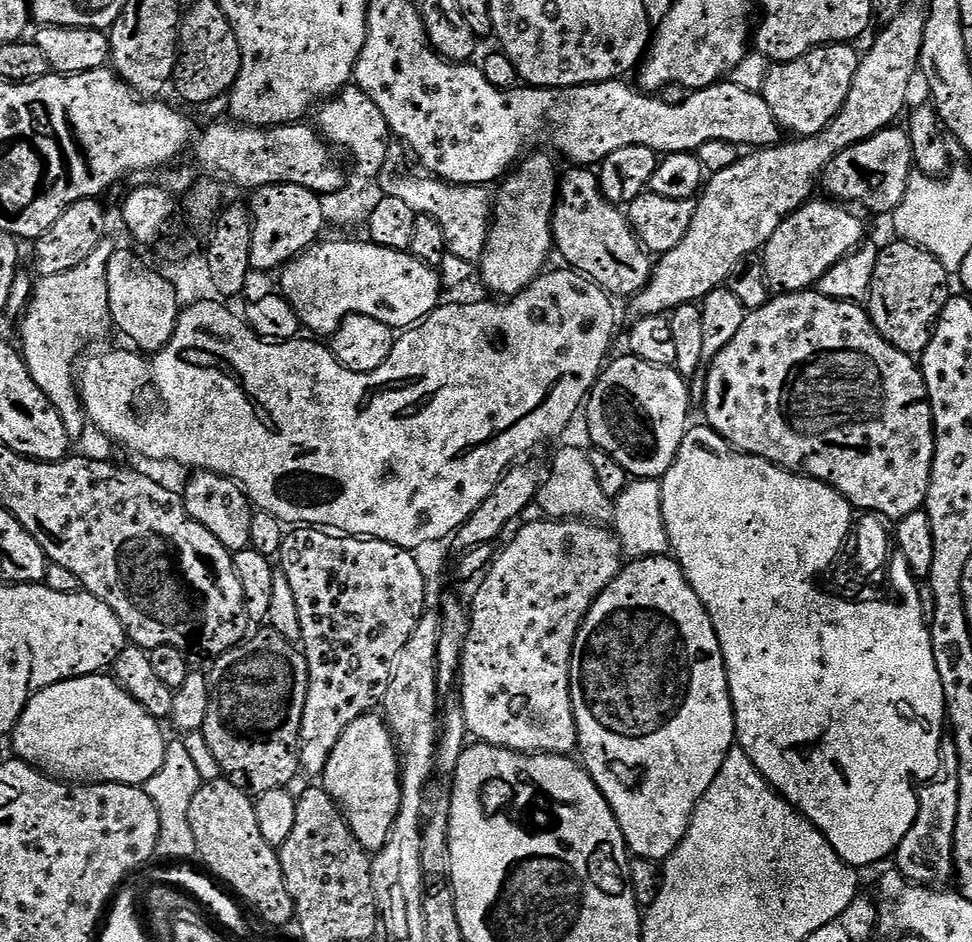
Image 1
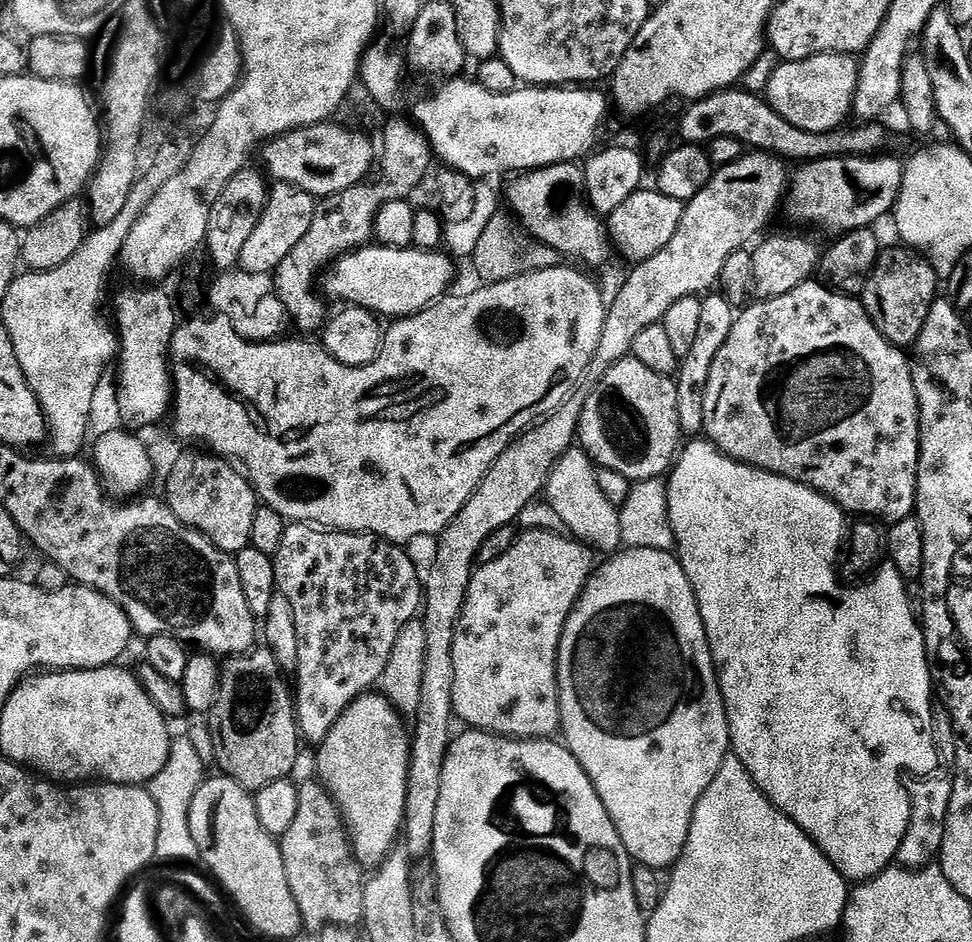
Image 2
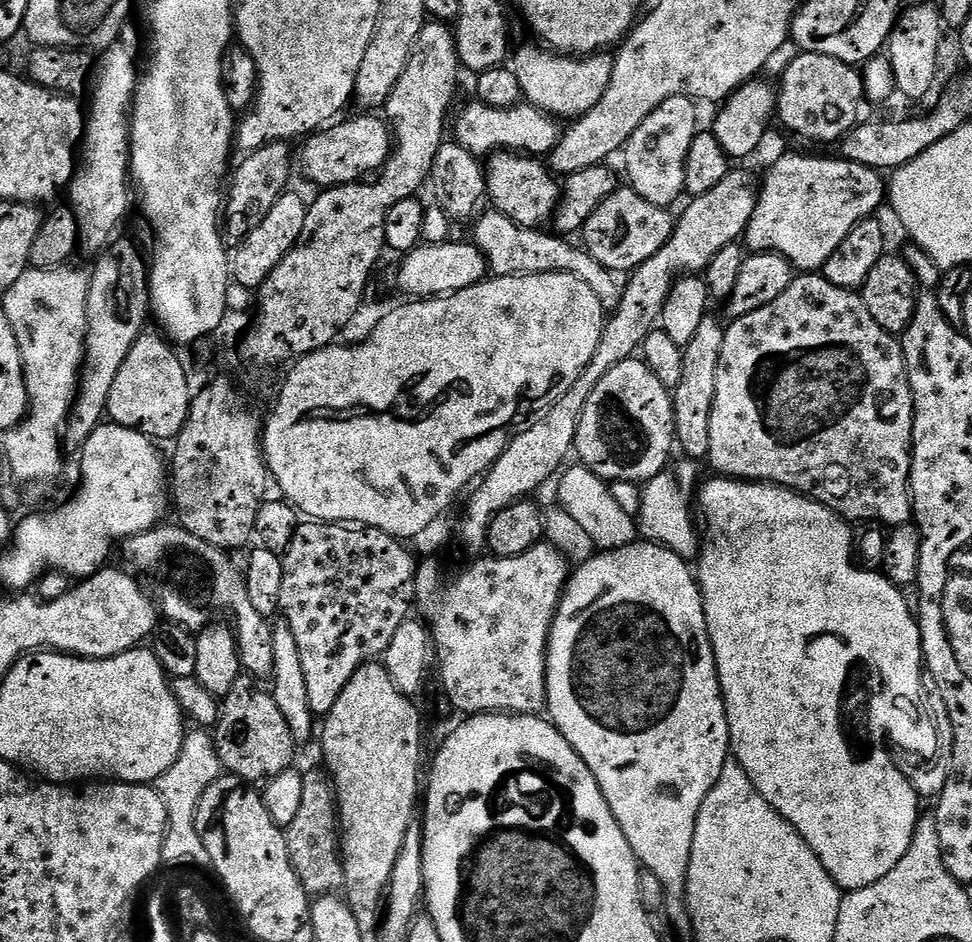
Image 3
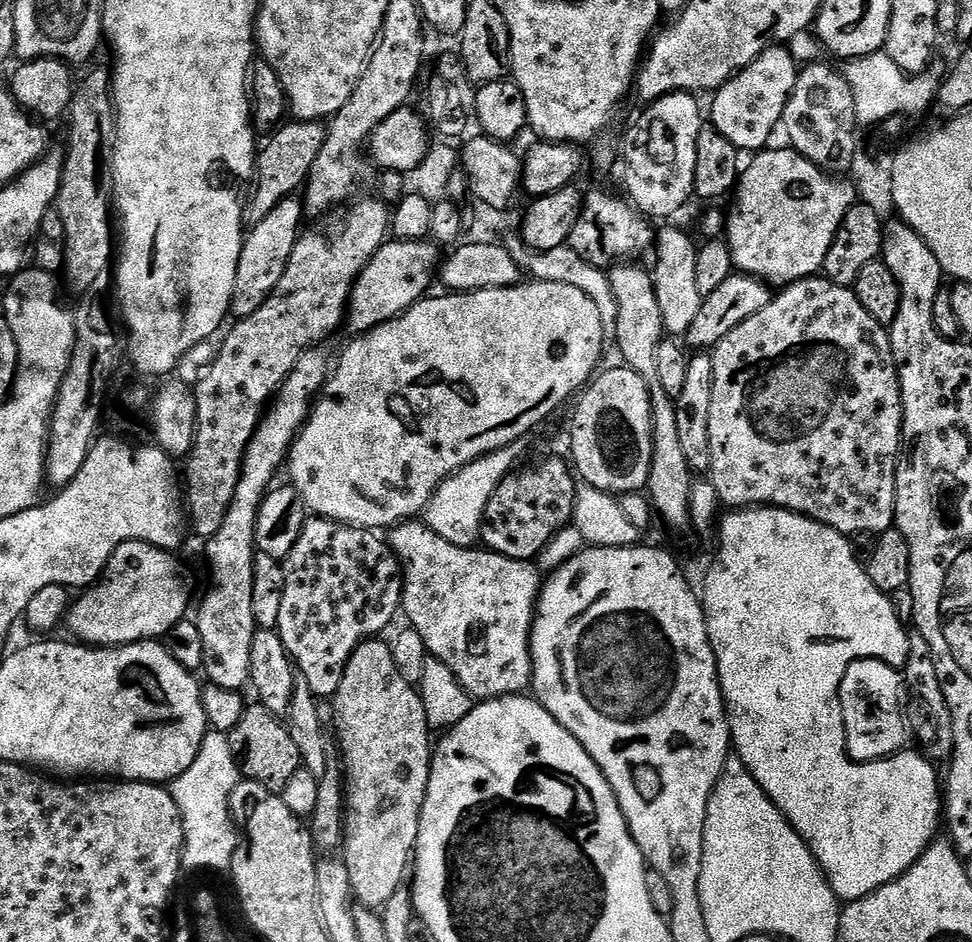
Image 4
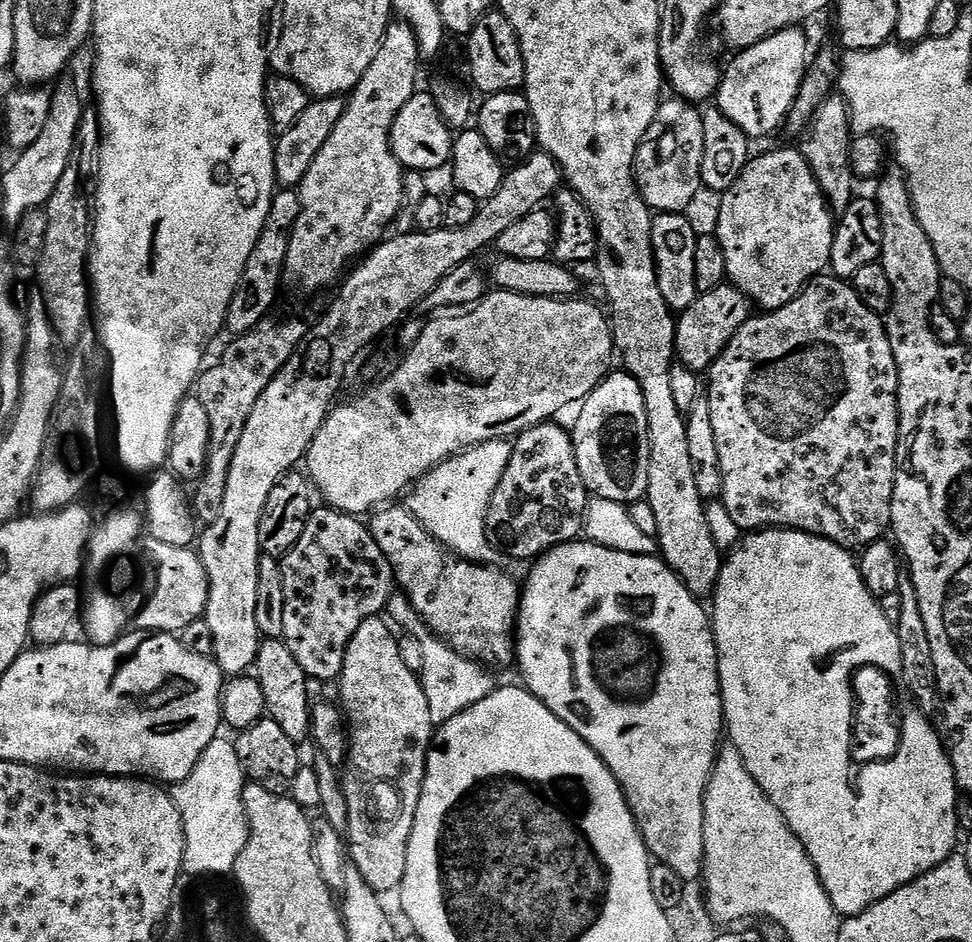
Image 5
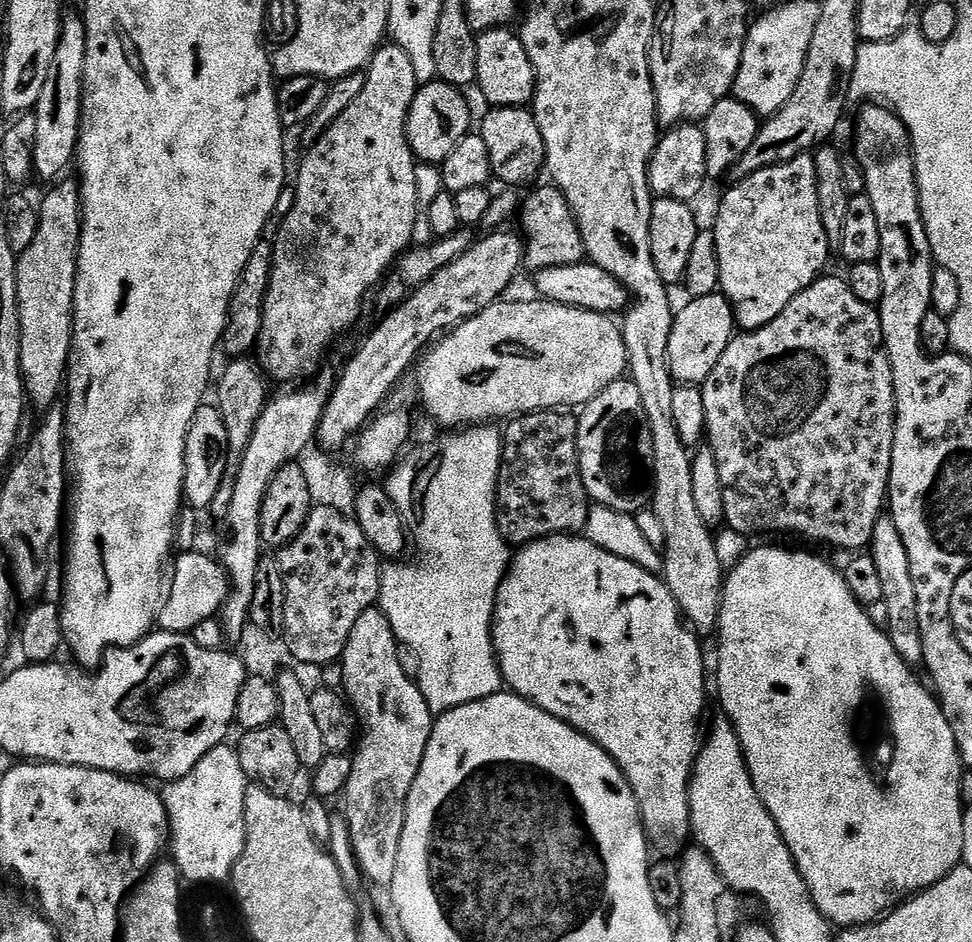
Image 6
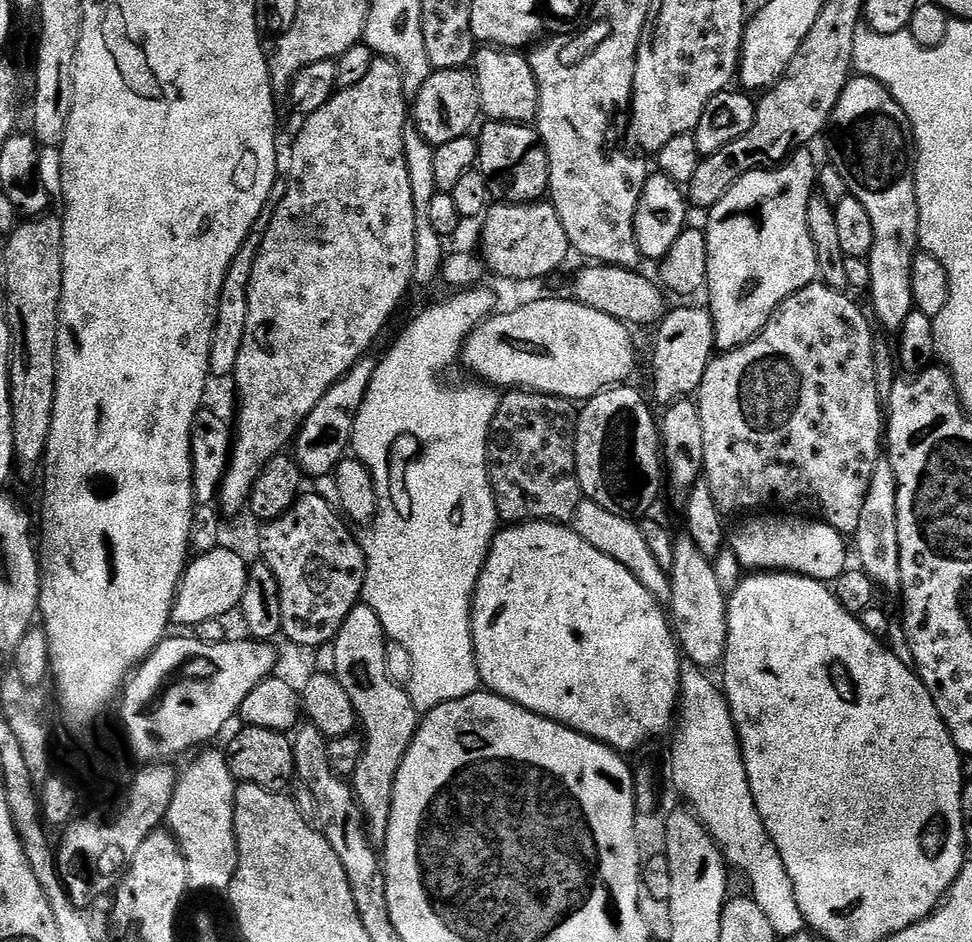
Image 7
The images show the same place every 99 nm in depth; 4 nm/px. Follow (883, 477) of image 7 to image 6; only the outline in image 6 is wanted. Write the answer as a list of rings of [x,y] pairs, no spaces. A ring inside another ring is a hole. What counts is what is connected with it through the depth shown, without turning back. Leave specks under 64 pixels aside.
[[[881,515],[875,523],[870,554],[874,558],[878,574],[881,575],[883,600],[889,612],[886,631],[891,645],[909,667],[919,667],[924,660],[924,651],[921,624],[918,622],[917,595],[914,591],[914,580],[910,575],[909,555],[906,554],[905,543],[902,542],[898,528],[889,515]]]

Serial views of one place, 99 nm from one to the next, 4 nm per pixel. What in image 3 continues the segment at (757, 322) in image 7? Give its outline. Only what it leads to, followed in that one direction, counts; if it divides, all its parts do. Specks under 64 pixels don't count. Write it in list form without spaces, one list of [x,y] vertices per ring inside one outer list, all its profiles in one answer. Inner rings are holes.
[[[784,156],[773,162],[764,180],[762,176],[754,214],[743,234],[753,253],[774,252],[787,258],[793,269],[816,274],[858,222],[875,217],[886,200],[886,182],[880,178],[881,173],[853,160],[835,159]]]

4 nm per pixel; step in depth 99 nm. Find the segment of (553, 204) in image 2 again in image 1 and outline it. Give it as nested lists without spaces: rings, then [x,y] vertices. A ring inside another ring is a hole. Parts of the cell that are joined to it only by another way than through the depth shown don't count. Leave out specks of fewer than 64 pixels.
[[[572,166],[569,169],[565,176],[563,173],[559,181],[556,208],[552,212],[552,242],[555,251],[557,253],[560,251],[560,256],[568,263],[565,265],[569,269],[579,272],[581,276],[587,276],[609,294],[615,293],[614,290],[619,286],[620,280],[624,284],[643,285],[652,275],[654,260],[644,245],[637,240],[635,232],[628,227],[625,213],[617,205],[604,199],[595,171],[584,166]]]

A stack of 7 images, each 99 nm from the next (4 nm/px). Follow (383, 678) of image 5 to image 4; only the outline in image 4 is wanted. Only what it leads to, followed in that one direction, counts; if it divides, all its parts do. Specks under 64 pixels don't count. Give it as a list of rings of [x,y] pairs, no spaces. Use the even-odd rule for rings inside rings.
[[[383,639],[364,640],[346,662],[342,682],[332,704],[332,720],[340,739],[338,752],[342,757],[346,777],[346,811],[342,833],[342,859],[348,871],[348,886],[357,905],[379,910],[405,883],[404,871],[409,871],[414,856],[420,811],[428,789],[424,767],[432,766],[433,741],[428,741],[430,729],[426,710],[413,681],[402,678],[394,666],[394,654]]]

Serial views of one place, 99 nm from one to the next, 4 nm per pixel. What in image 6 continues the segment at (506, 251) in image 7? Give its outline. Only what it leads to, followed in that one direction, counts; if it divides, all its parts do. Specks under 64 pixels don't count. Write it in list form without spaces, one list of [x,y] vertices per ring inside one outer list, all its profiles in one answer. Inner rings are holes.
[[[555,186],[547,187],[533,187],[531,189],[533,192],[528,197],[526,195],[523,197],[518,209],[518,221],[520,220],[521,228],[519,231],[524,241],[524,264],[532,267],[532,270],[578,264],[586,256],[578,222],[566,198]]]

